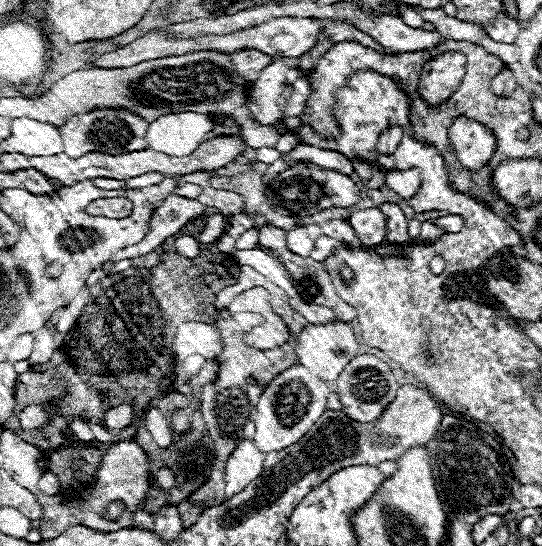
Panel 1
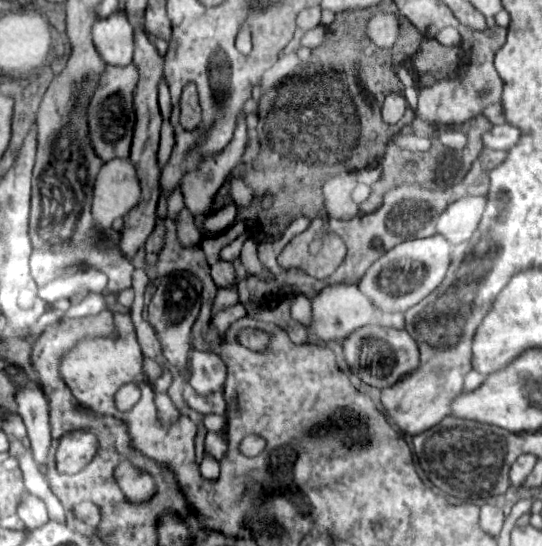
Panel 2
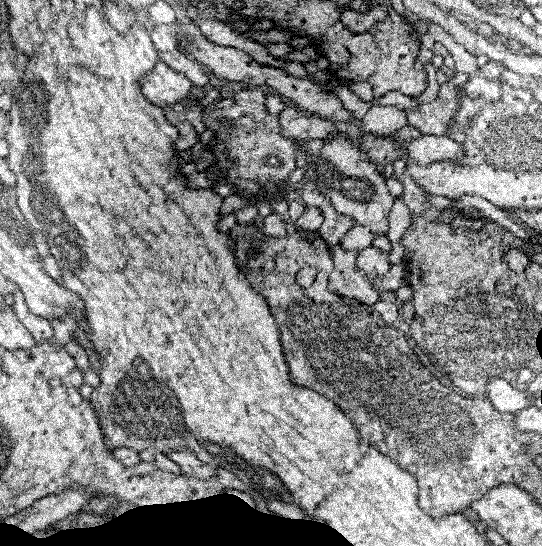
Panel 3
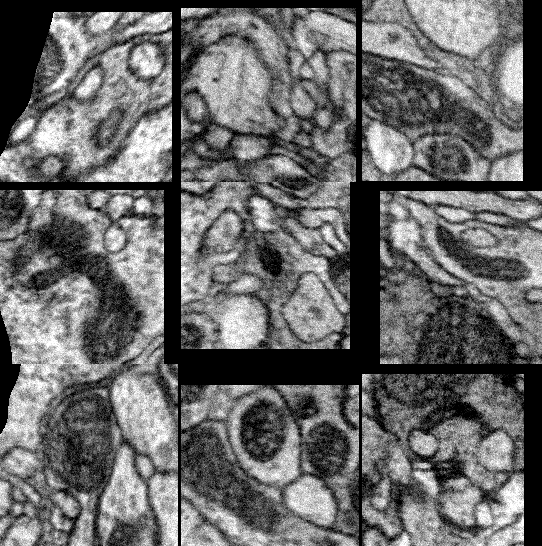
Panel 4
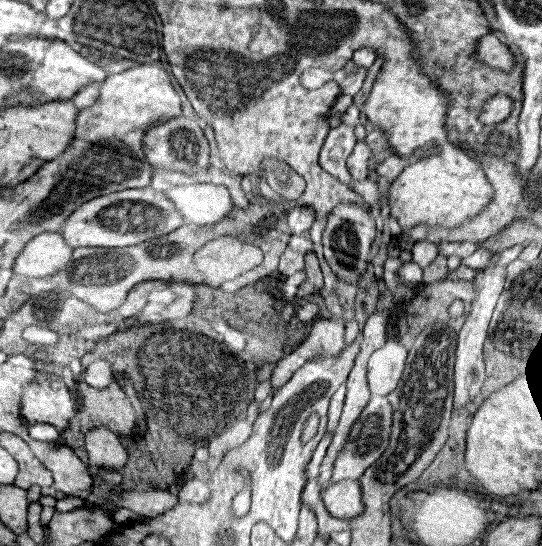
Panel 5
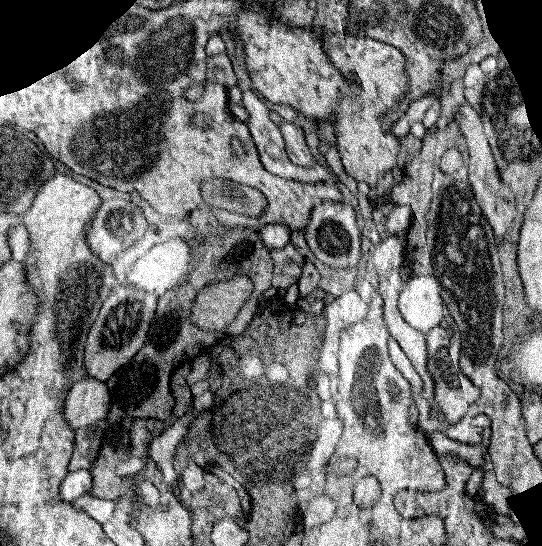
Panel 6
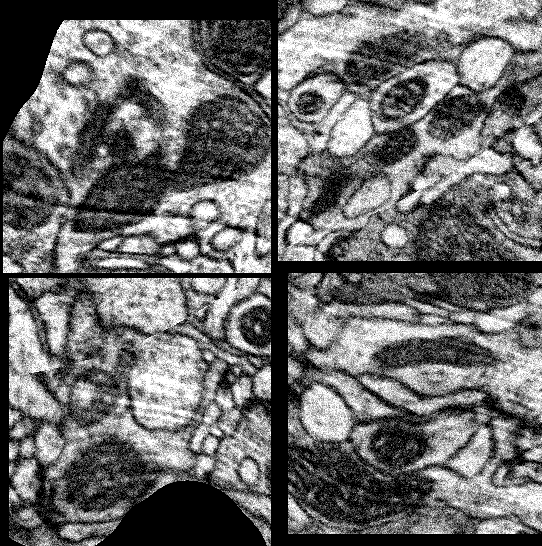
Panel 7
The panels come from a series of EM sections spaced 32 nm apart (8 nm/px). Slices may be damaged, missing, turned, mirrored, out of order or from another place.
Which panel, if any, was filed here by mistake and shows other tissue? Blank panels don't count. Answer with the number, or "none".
3

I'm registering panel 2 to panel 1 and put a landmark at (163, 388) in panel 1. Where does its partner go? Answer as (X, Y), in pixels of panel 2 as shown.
(378, 156)

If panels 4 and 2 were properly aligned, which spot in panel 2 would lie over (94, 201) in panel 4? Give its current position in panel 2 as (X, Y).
(211, 476)

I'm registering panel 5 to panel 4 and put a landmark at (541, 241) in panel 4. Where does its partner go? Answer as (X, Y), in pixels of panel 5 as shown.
(296, 489)

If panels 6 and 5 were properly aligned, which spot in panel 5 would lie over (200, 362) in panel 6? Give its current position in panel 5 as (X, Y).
(176, 288)

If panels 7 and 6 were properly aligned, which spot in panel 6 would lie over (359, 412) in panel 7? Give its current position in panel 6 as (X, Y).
(415, 338)

